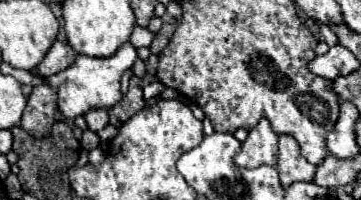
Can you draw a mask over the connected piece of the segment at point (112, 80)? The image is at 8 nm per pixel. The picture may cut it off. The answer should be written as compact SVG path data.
M125 42L113 56L107 56L107 58L91 58L91 56L79 54L67 70L63 70L55 76L49 76L43 82L57 88L57 92L59 92L59 102L57 104L59 104L59 110L63 112L63 116L65 118L75 118L75 116L85 114L91 108L111 108L111 106L115 106L123 98L123 94L119 90L121 76L123 76L125 70L129 70L133 66L135 60L137 60L135 48L131 46L131 42Z

